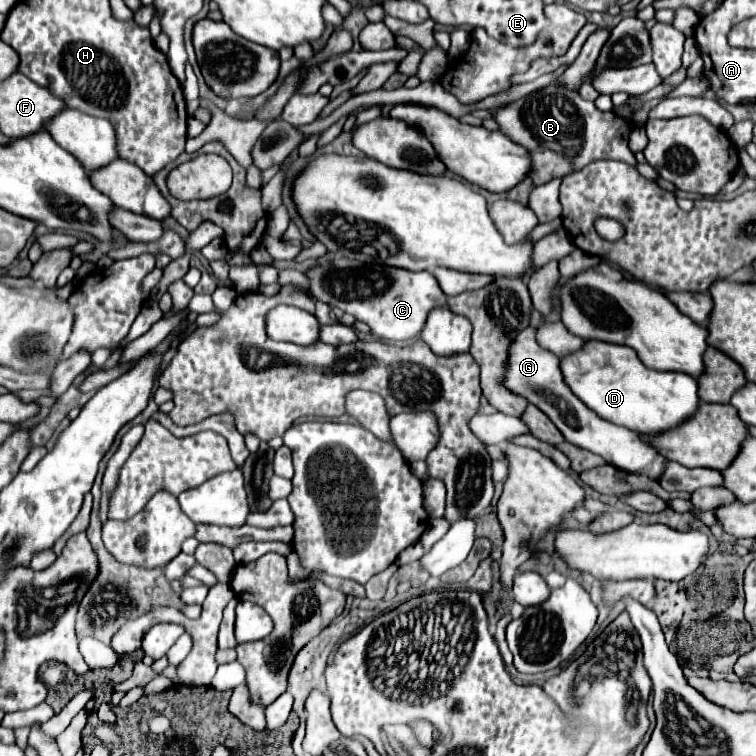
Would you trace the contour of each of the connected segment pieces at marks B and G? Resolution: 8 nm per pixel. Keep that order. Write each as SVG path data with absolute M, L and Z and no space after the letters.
M555 82L497 110L495 120L507 138L527 148L529 158L533 160L527 176L533 186L545 184L551 178L565 178L595 160L617 160L633 168L637 166L637 160L627 146L633 124L613 112L599 112L595 104L583 100L579 92L563 90Z
M525 328L509 344L503 386L513 394L523 396L529 404L543 410L549 416L549 420L559 428L559 432L565 436L567 442L605 458L607 464L621 468L625 472L643 474L653 480L657 480L661 476L661 470L667 460L661 454L657 454L657 450L653 450L649 444L641 442L637 432L601 420L579 398L575 398L573 392L569 392L569 388L563 382L561 370L559 370L559 358L555 354L551 354L549 350L543 350L537 344L535 328Z

